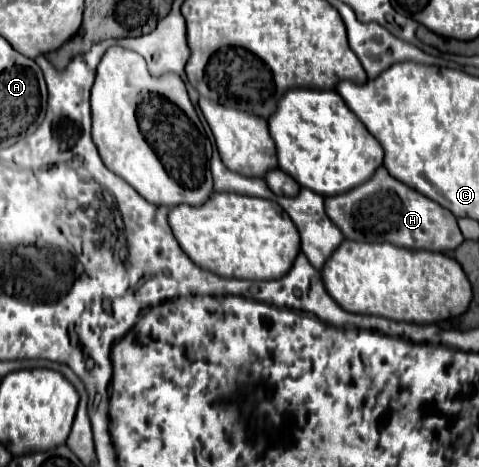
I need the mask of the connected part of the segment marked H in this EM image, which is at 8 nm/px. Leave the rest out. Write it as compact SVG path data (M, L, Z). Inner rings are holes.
M379 167L363 185L341 195L325 197L325 213L341 229L345 239L359 243L391 243L405 249L437 253L453 251L463 243L457 217L451 211L397 181L385 167Z

